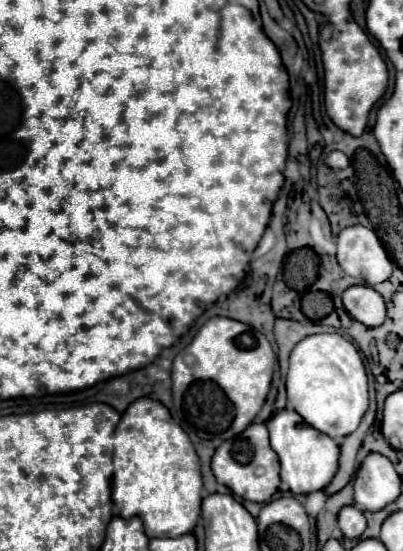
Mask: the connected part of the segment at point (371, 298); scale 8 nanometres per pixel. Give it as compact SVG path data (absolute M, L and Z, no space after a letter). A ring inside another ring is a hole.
M349 286L343 292L343 304L347 308L347 312L363 322L365 326L379 326L385 322L387 318L387 310L385 310L385 300L383 296L371 288L371 286Z

